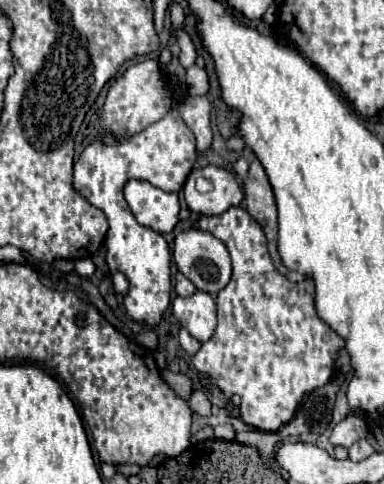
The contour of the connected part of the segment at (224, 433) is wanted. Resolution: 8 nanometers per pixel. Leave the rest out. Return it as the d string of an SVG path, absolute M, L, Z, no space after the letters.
M230 424L218 425L214 428L215 439L232 441L234 440L236 431Z

